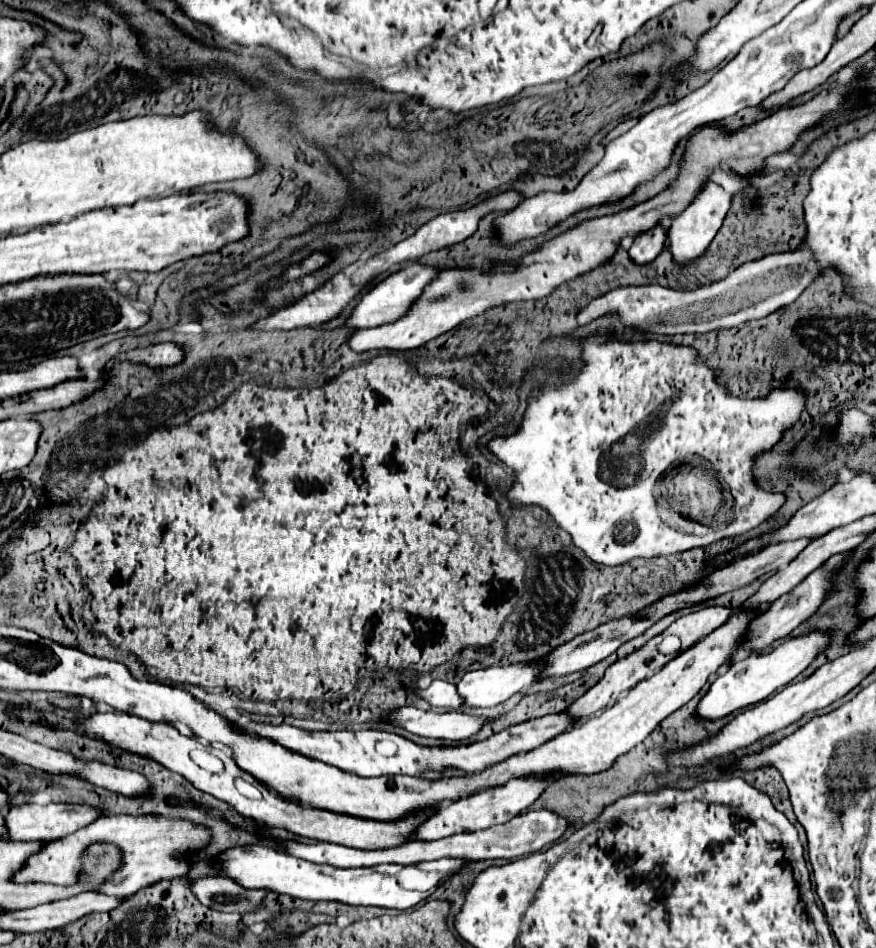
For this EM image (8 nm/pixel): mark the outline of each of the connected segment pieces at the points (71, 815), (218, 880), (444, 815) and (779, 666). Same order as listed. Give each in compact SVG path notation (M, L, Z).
M22 804L22 806L12 806L8 814L4 814L4 824L8 826L8 840L12 842L32 842L32 840L42 840L50 842L62 836L68 836L90 822L94 822L100 814L100 810L92 806L72 806L72 804Z
M224 876L196 878L190 882L190 890L208 908L240 914L260 908L260 902L266 894L266 890L246 890Z
M514 778L512 782L498 786L496 790L482 790L480 794L462 798L460 802L444 804L440 810L436 810L434 816L426 818L408 840L420 840L420 842L430 842L430 840L440 840L448 838L452 834L462 834L462 832L476 832L484 830L496 824L506 824L514 816L518 816L522 810L534 804L534 800L544 792L544 788L554 782L554 778Z
M810 632L806 636L788 638L782 646L774 648L772 652L750 656L746 660L736 662L734 666L728 668L726 674L718 676L714 680L714 684L710 686L710 690L702 696L702 700L696 706L696 716L700 720L720 720L720 718L732 714L734 710L740 710L740 708L766 700L772 692L790 684L800 672L804 672L810 666L810 662L816 658L816 654L826 648L826 644L828 644L828 634Z

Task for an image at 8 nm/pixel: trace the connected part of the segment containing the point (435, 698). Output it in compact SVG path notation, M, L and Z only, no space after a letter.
M434 680L428 690L416 690L418 696L428 700L434 708L448 708L448 710L458 710L462 706L460 694L456 694L456 684L444 682L444 680Z

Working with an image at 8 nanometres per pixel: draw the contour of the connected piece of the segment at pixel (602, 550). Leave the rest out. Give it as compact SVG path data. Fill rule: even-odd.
M596 334L584 339L583 349L581 366L576 372L562 375L555 386L539 385L540 395L529 398L526 420L520 430L524 434L518 432L510 438L496 438L490 442L490 450L514 470L516 482L508 492L514 506L542 506L590 560L604 566L618 566L632 558L676 554L696 546L708 546L720 538L734 538L756 528L780 510L784 496L764 492L752 482L754 456L770 450L782 438L782 432L800 420L800 412L804 410L800 390L778 388L764 400L744 400L748 402L748 408L736 408L736 400L740 398L732 398L714 382L714 372L696 360L696 350L692 346L656 340L618 342L616 335ZM680 454L682 460L700 456L712 464L718 482L724 490L728 488L734 498L732 510L736 510L736 520L704 536L678 532L662 522L653 494L654 485L668 468L678 464L680 458L676 456ZM628 466L632 466L632 476L628 476Z

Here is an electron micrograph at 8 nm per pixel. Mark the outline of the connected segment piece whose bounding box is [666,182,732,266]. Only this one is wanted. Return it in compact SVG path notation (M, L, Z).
M708 182L706 188L696 196L696 200L678 216L672 220L672 226L666 230L666 244L670 248L672 260L680 266L688 266L696 262L696 258L702 258L716 236L716 232L722 226L722 220L726 218L726 212L730 208L732 196L728 192L722 192L722 188L714 182Z

